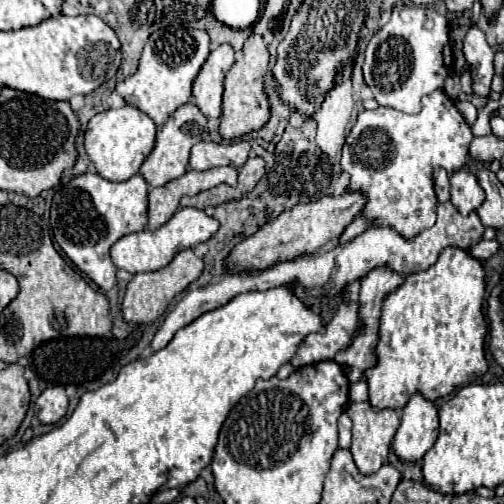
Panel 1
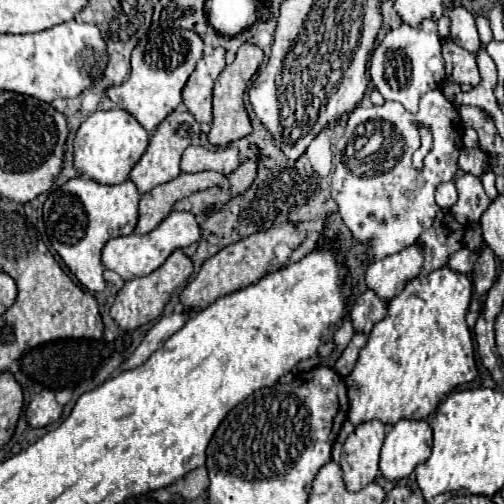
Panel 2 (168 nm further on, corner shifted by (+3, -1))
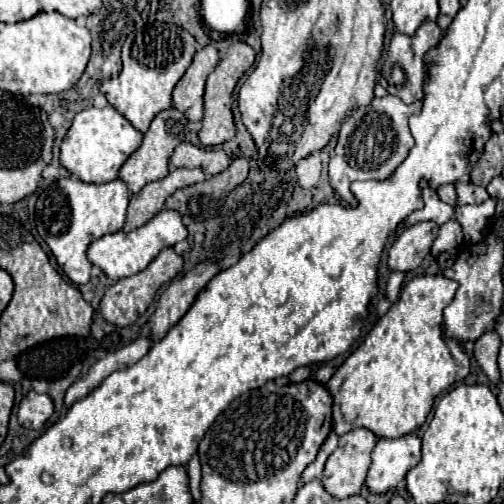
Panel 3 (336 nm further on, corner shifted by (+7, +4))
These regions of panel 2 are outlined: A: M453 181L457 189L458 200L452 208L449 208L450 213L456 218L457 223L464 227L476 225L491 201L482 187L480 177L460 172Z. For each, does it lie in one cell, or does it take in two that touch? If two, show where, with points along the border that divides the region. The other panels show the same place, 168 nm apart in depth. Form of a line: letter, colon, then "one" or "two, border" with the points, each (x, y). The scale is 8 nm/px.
A: one

